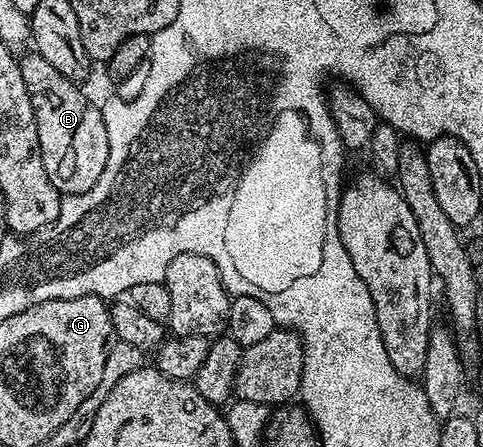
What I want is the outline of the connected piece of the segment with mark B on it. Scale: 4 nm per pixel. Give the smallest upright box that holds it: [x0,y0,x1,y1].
[19,52,109,195]

